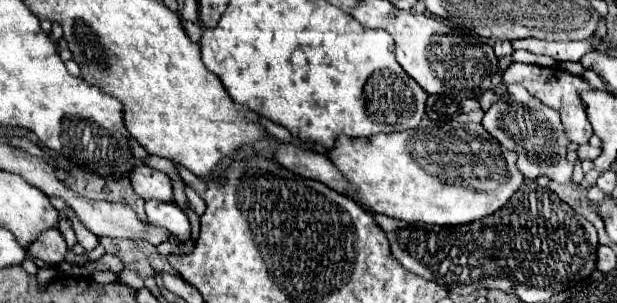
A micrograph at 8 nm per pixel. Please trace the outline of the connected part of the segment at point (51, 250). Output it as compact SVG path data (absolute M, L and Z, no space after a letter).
M52 228L48 232L44 232L30 248L28 252L36 258L40 258L42 262L48 262L48 264L60 264L66 260L66 252L68 252L68 246L62 238L62 234L58 232L58 228Z

